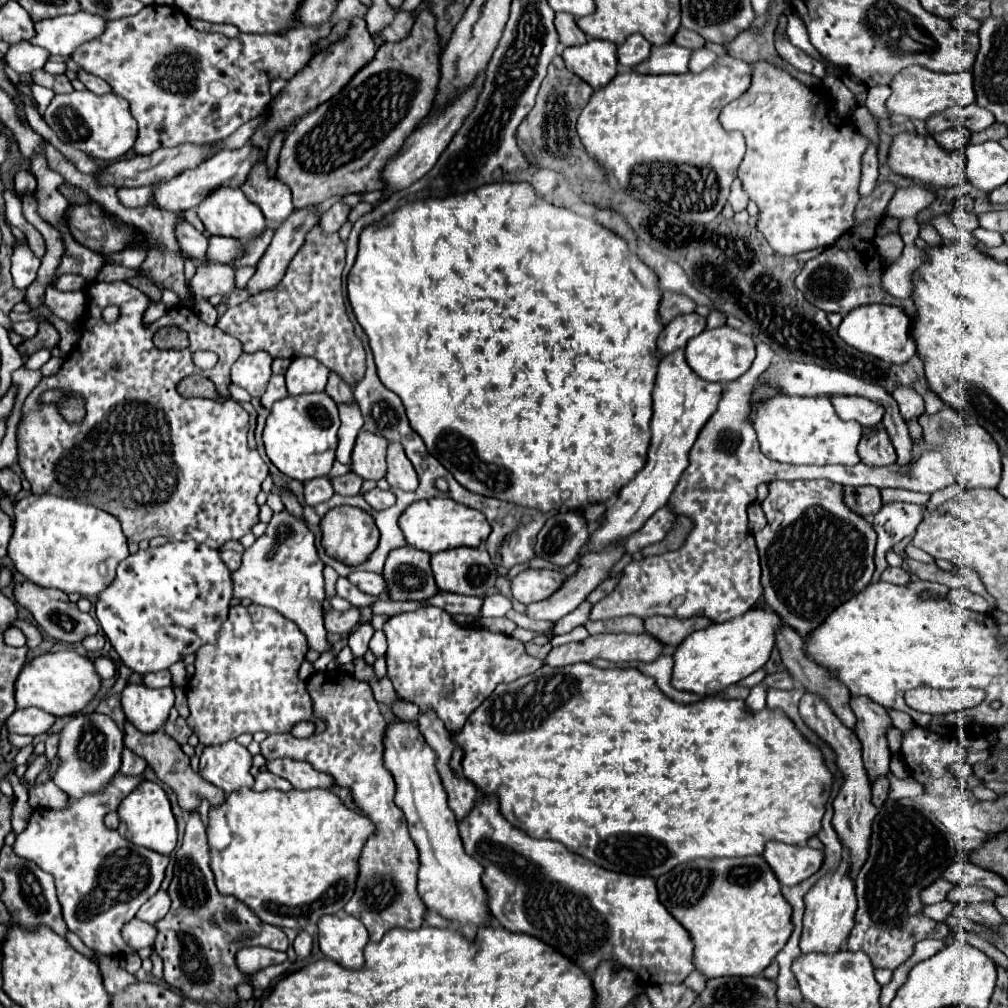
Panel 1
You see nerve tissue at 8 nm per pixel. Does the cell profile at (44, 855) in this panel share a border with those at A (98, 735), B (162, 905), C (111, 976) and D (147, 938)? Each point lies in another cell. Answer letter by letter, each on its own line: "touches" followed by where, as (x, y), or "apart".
A: touches (96, 792)
B: touches (145, 901)
C: touches (107, 954)
D: touches (123, 937)

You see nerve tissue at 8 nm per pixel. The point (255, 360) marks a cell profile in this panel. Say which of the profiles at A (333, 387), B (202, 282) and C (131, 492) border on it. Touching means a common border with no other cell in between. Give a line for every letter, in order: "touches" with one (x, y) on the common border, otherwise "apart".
A: apart
B: apart
C: touches (231, 367)

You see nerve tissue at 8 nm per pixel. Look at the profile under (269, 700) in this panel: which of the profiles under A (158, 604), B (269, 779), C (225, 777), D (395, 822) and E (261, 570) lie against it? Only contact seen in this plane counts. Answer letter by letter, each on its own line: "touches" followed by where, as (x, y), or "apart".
A: touches (216, 634)
B: apart
C: touches (221, 743)
D: touches (312, 709)
E: touches (288, 619)

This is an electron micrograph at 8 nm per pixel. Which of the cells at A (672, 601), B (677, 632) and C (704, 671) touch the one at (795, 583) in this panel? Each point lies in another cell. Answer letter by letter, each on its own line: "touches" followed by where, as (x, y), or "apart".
A: touches (809, 479)
B: apart
C: touches (777, 614)

